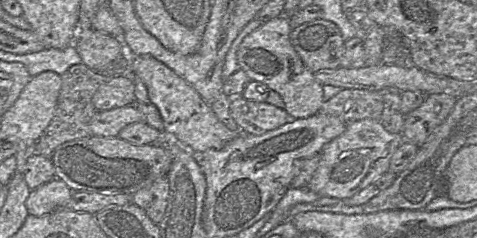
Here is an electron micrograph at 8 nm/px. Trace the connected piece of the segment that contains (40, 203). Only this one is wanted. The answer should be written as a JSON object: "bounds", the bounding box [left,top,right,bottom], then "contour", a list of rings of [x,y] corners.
{"bounds":[26,178,72,217],"contour":[[[54,178],[30,191],[26,200],[28,214],[39,217],[63,208],[71,194],[72,190],[63,180]]]}

